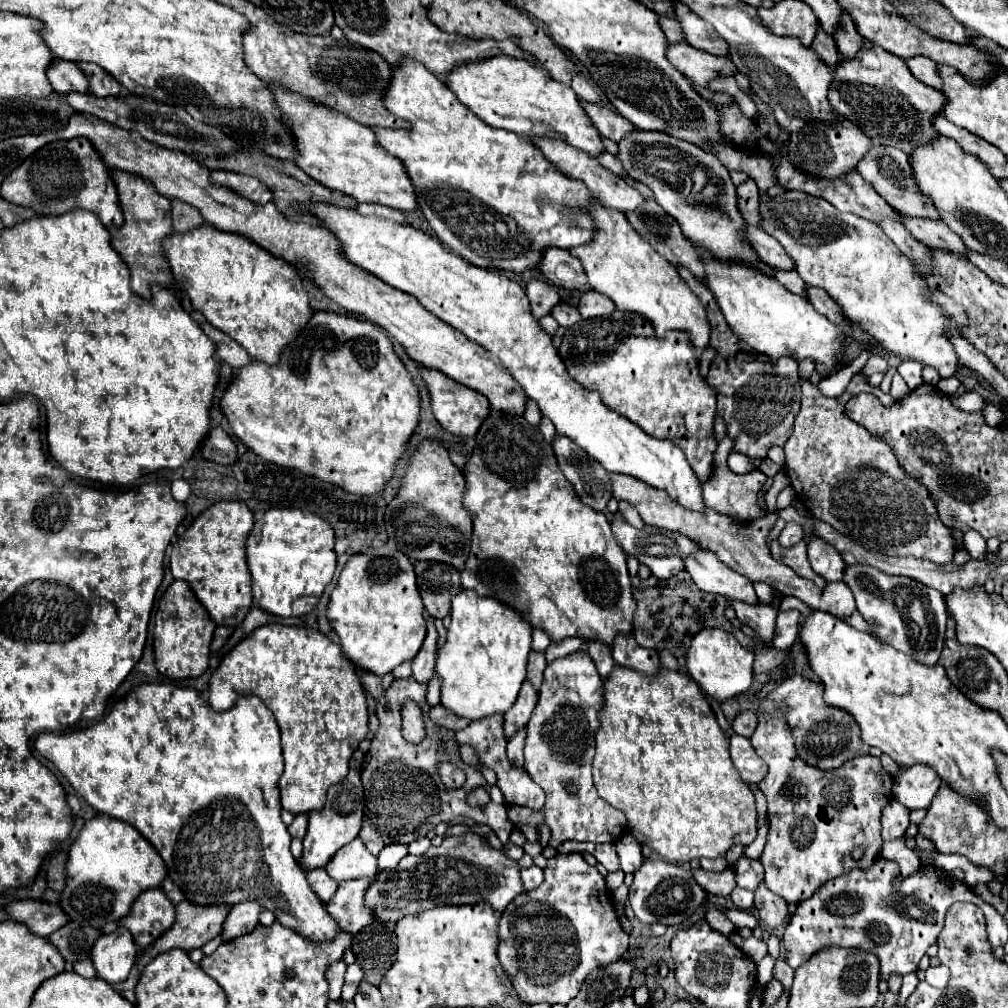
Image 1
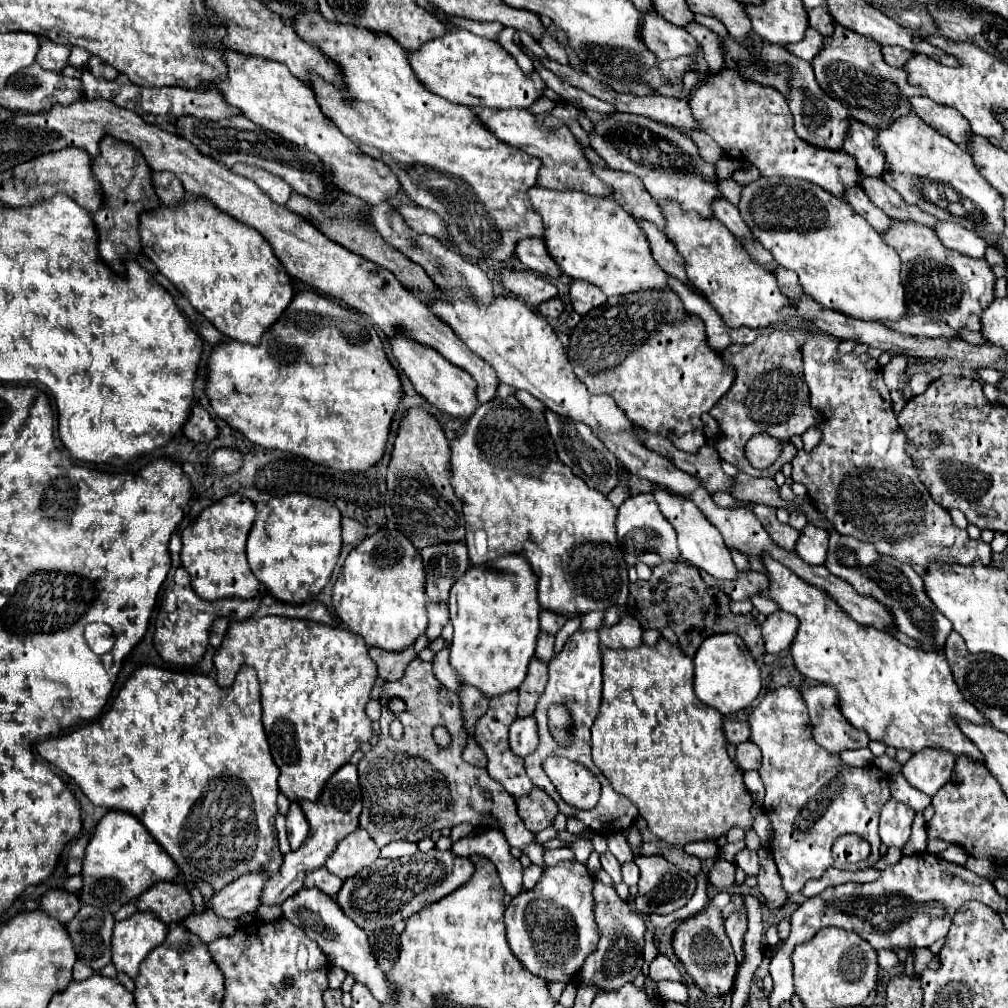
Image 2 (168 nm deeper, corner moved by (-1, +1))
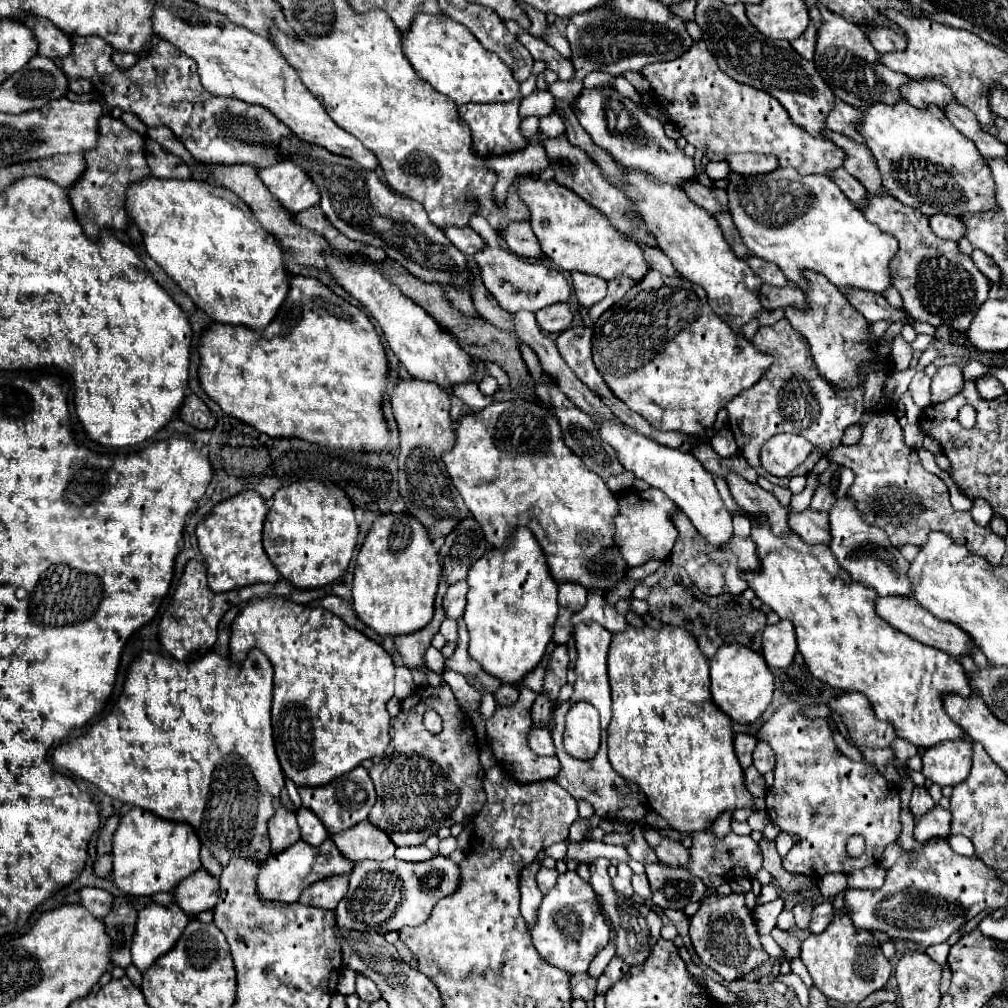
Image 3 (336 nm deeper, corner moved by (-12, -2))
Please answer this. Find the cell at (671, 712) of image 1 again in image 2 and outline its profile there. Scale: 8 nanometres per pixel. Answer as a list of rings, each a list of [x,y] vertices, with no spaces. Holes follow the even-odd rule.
[[[665,638],[653,648],[643,644],[635,650],[603,652],[603,700],[591,726],[591,746],[595,766],[605,774],[615,792],[621,792],[637,806],[647,828],[661,840],[679,848],[693,840],[715,842],[727,836],[731,828],[753,828],[753,798],[743,784],[743,772],[727,754],[723,716],[695,696],[693,660]]]

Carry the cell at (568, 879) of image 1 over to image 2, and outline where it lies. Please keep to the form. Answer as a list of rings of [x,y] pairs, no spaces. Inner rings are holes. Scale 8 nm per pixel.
[[[565,860],[545,868],[537,886],[517,894],[505,910],[511,952],[527,972],[543,978],[547,984],[573,980],[585,958],[597,950],[599,930],[593,916],[593,882],[595,878],[585,864]]]

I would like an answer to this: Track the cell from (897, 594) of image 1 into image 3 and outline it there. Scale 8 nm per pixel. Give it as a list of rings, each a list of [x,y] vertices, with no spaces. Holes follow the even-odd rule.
[[[848,495],[836,499],[830,509],[830,549],[840,561],[840,565],[852,575],[852,579],[874,587],[878,595],[908,595],[910,579],[908,579],[908,561],[900,555],[900,551],[888,541],[888,535],[874,525],[868,525],[856,507],[856,501]]]

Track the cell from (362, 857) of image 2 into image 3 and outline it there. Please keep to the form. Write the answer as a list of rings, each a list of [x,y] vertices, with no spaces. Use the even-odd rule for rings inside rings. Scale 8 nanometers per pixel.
[[[368,819],[362,823],[356,823],[354,827],[332,835],[332,841],[336,847],[348,855],[352,861],[364,861],[364,859],[390,859],[394,857],[396,845],[390,841],[390,837],[374,827]]]

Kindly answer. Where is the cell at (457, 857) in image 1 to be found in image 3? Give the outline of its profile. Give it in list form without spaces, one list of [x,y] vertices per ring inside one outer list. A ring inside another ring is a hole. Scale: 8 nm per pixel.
[[[396,857],[388,861],[360,861],[350,875],[348,893],[336,907],[338,927],[346,931],[362,931],[362,927],[370,927],[384,935],[406,925],[424,923],[438,899],[456,889],[458,879],[458,865],[448,857],[436,857],[424,863],[406,863]]]

